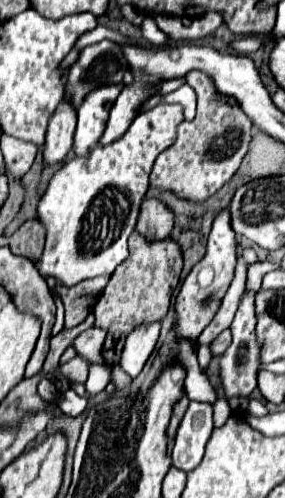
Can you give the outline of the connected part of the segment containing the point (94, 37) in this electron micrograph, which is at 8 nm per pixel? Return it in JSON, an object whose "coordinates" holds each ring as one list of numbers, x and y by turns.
{"coordinates":[[98,25,95,29,84,33,75,43,74,48,82,50,86,46,93,45,108,39,116,44,131,43,131,39,109,29,105,26]]}

